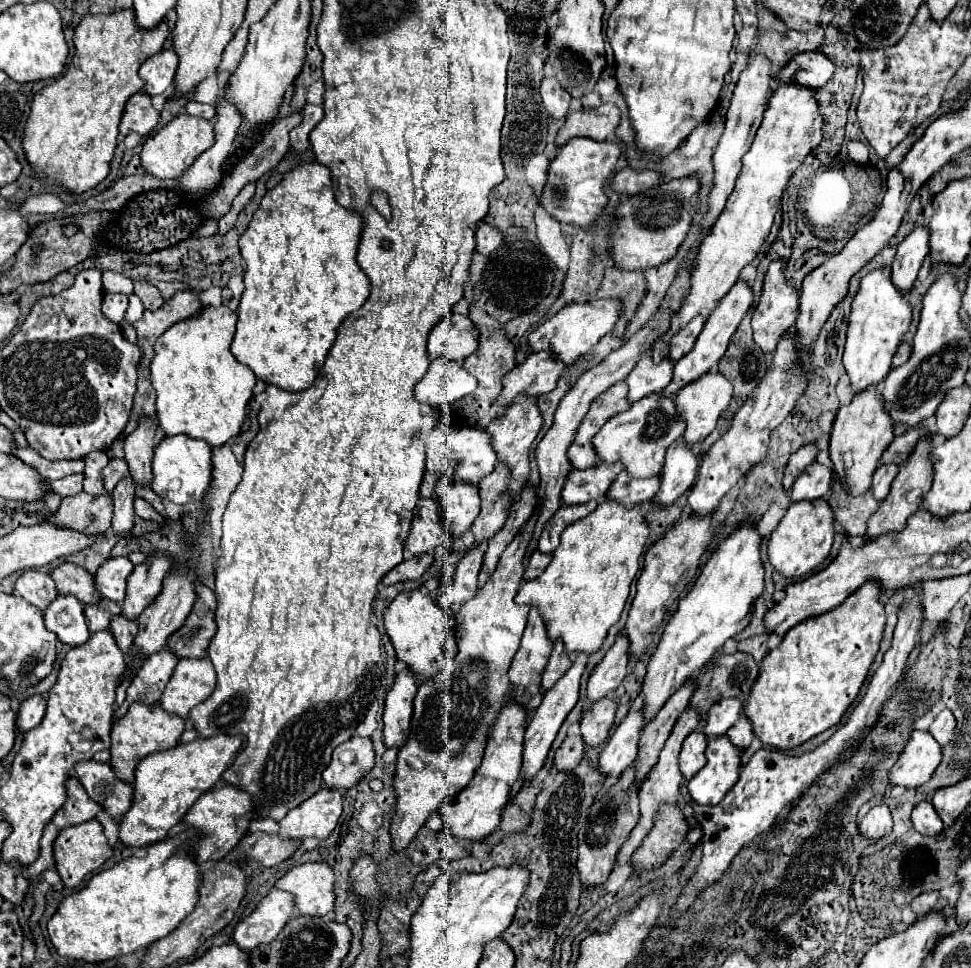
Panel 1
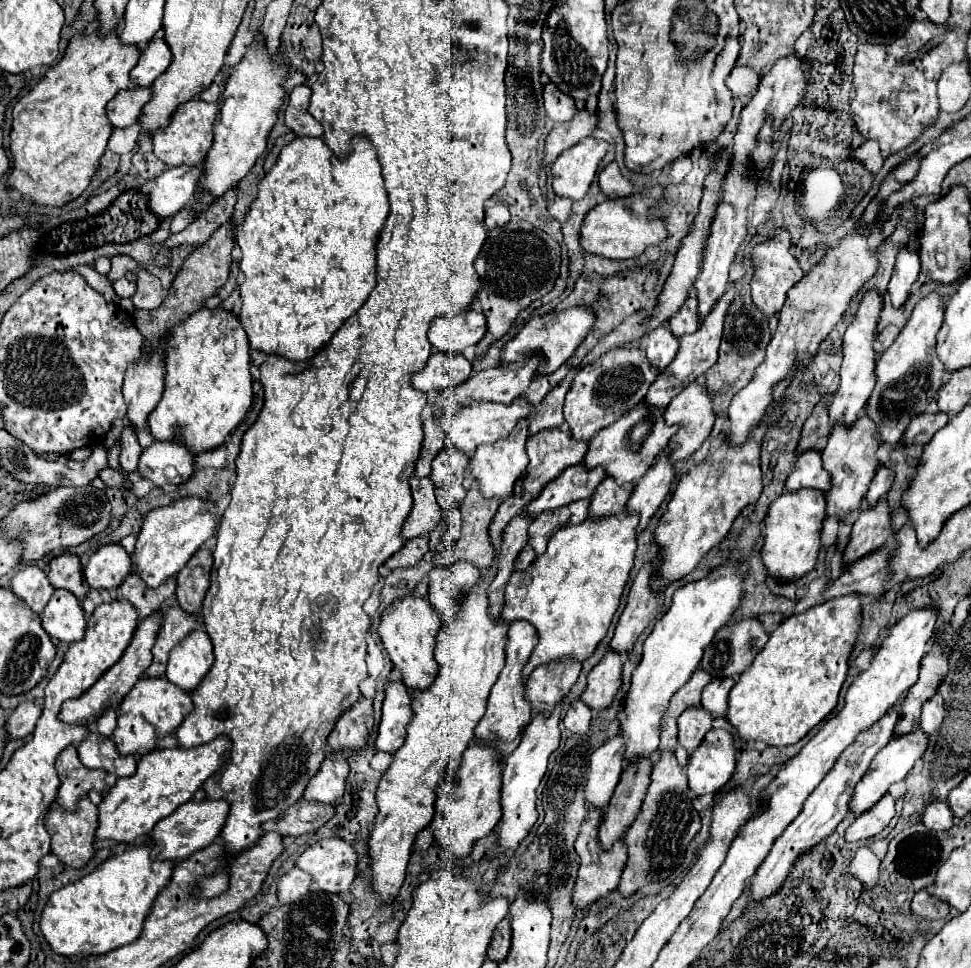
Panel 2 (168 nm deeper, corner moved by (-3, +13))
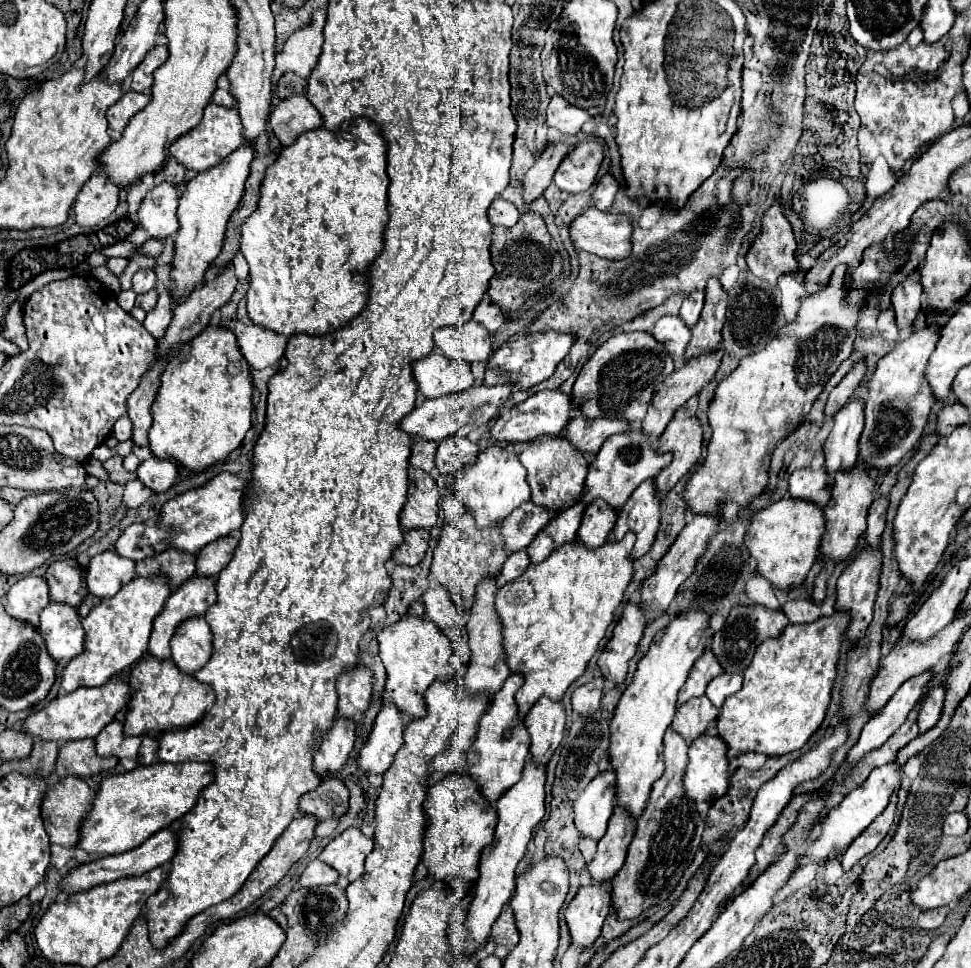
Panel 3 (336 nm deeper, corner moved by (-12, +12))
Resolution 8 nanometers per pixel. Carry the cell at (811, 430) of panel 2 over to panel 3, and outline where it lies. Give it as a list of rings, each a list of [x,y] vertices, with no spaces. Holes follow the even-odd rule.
[[[858,363],[858,365],[832,389],[832,393],[830,393],[830,397],[828,397],[828,403],[826,403],[826,409],[824,409],[826,419],[830,419],[832,413],[836,413],[838,407],[842,407],[842,405],[852,397],[852,393],[854,393],[854,389],[858,387],[864,371],[866,371],[866,365],[864,365],[864,363]]]

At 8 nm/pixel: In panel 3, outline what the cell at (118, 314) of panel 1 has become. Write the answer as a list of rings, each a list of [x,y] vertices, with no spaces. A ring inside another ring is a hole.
[[[142,269],[132,277],[132,291],[134,293],[148,293],[156,283],[156,275],[154,269]]]

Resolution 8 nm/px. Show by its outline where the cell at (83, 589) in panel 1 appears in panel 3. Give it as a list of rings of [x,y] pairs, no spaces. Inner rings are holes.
[[[74,559],[50,563],[46,571],[46,581],[50,585],[50,599],[58,603],[78,607],[88,595],[82,581],[82,569]]]

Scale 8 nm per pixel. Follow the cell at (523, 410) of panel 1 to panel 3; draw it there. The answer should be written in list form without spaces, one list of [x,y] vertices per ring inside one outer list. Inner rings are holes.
[[[492,445],[486,447],[474,465],[464,469],[464,475],[452,486],[455,498],[462,501],[466,509],[470,509],[476,517],[476,525],[484,527],[488,523],[498,523],[508,517],[514,509],[530,499],[530,487],[526,481],[526,469],[518,459],[518,453],[508,453],[506,447]]]

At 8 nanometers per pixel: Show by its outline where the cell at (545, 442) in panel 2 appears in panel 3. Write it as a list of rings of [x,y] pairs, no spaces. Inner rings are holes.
[[[578,415],[566,425],[566,433],[560,437],[568,441],[574,449],[578,449],[582,455],[596,455],[610,435],[622,433],[626,429],[626,421],[586,421],[586,417]]]

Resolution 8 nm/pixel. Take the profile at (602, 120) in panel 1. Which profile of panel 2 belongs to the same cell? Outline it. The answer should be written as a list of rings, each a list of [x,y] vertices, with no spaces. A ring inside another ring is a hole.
[[[577,110],[577,114],[565,122],[555,126],[547,138],[545,138],[545,150],[543,150],[543,166],[549,166],[557,156],[583,140],[585,136],[591,136],[591,132],[597,128],[597,114],[589,114],[587,110]]]

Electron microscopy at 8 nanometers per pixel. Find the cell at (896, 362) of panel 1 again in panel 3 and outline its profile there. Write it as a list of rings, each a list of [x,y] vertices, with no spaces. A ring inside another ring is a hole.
[[[892,309],[880,313],[880,317],[878,317],[878,331],[880,331],[880,335],[882,335],[886,341],[890,341],[890,343],[898,341],[900,329],[898,329],[898,325],[896,325],[896,315],[894,315]]]

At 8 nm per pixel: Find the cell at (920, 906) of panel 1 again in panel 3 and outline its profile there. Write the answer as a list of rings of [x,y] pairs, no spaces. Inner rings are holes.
[[[950,907],[928,909],[928,911],[922,911],[922,913],[918,915],[916,923],[918,923],[922,929],[926,929],[926,931],[930,931],[930,929],[938,929],[938,927],[942,927],[942,925],[944,925],[944,921],[946,921],[948,913],[950,913]]]

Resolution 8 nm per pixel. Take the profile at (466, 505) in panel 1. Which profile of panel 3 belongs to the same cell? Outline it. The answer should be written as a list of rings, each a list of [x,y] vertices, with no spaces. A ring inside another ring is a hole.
[[[446,437],[436,451],[436,469],[442,475],[460,473],[466,465],[472,465],[476,461],[478,451],[478,445],[472,443],[468,437]]]

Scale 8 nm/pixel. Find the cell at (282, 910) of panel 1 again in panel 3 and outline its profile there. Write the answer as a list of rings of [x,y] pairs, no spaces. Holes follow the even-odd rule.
[[[314,859],[308,863],[308,867],[302,871],[298,883],[294,889],[304,889],[304,887],[318,887],[318,885],[330,885],[338,881],[338,873],[330,869],[326,863]]]

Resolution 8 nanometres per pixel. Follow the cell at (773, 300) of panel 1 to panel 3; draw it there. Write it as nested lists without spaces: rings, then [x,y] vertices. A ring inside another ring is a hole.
[[[774,203],[762,217],[762,231],[760,235],[754,239],[748,255],[746,255],[746,263],[748,269],[758,277],[764,279],[766,283],[770,283],[772,287],[778,285],[778,279],[784,275],[798,275],[800,267],[796,263],[796,239],[792,233],[790,223],[786,221],[786,217],[780,211],[780,205]]]

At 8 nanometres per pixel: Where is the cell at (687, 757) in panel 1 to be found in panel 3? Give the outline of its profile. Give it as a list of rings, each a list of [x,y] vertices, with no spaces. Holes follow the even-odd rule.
[[[696,697],[688,705],[678,707],[672,721],[672,729],[678,731],[686,741],[694,741],[706,733],[706,729],[718,721],[720,709],[716,709],[710,699]]]

